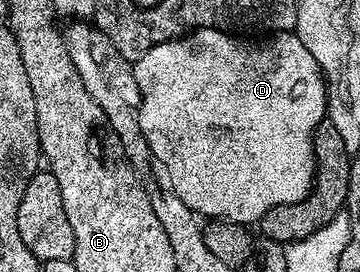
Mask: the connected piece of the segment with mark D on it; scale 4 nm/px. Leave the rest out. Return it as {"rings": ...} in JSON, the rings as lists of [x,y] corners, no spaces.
{"rings":[[[201,27],[199,31],[192,31],[180,39],[169,39],[166,43],[148,49],[148,53],[141,55],[133,64],[133,69],[140,95],[140,129],[160,165],[164,165],[168,177],[172,177],[172,189],[178,194],[180,201],[184,201],[184,205],[188,205],[202,217],[254,225],[264,217],[264,213],[268,213],[268,209],[298,203],[305,195],[310,194],[310,189],[314,186],[314,131],[328,115],[328,88],[316,57],[308,53],[304,41],[300,41],[297,33],[274,33],[269,37],[259,38],[262,39],[259,43],[249,43],[246,39],[249,38],[217,31],[211,27]]]}

